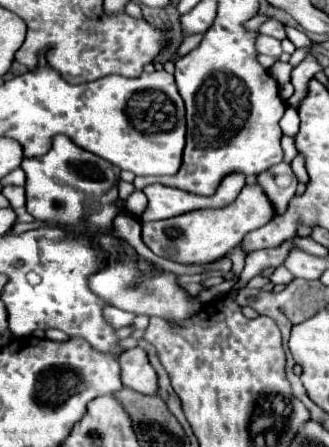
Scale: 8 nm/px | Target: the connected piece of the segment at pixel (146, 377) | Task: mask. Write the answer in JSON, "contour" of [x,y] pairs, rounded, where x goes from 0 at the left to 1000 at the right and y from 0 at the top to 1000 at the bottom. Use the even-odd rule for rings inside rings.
{"contour":[[[432,779],[371,787],[359,810],[371,823],[377,864],[432,881],[480,881],[480,837],[456,819],[450,792]]]}

